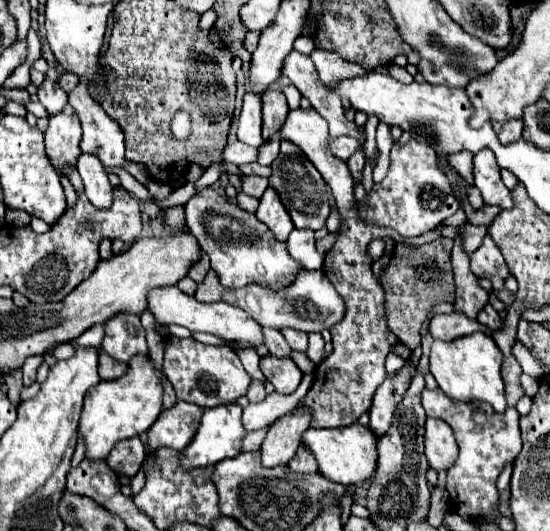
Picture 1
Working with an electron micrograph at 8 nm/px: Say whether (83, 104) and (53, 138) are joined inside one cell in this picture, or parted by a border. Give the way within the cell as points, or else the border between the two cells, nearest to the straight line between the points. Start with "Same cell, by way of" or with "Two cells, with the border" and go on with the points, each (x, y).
Two cells, with the border (67, 103), (70, 103), (75, 115), (78, 115), (79, 123), (81, 124), (83, 134), (80, 148), (83, 153)

